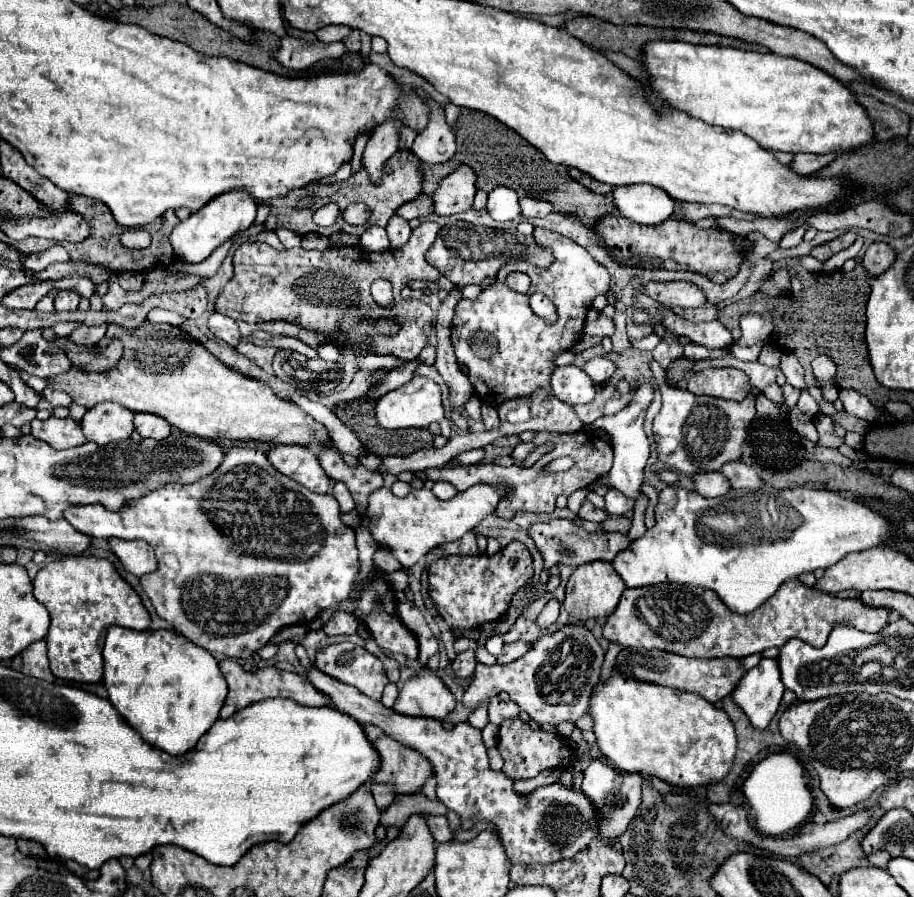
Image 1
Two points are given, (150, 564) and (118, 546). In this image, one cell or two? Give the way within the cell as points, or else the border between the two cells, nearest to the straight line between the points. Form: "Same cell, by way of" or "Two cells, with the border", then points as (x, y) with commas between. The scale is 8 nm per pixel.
Same cell, by way of (133, 557)

